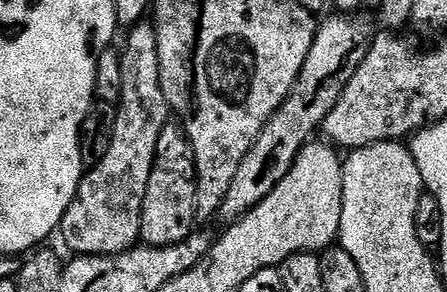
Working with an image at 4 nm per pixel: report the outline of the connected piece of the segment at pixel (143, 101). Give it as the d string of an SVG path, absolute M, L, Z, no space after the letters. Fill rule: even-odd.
M150 23L135 25L126 33L127 41L121 44L121 98L115 109L113 122L113 142L109 142L109 151L105 158L97 162L97 166L86 169L83 180L77 186L77 194L73 202L69 202L69 210L65 210L63 220L57 232L67 243L67 248L75 256L109 256L113 257L140 243L141 206L145 202L145 189L149 187L149 174L153 170L157 138L161 130L169 123L167 99L161 90L161 70L157 58L157 34Z

